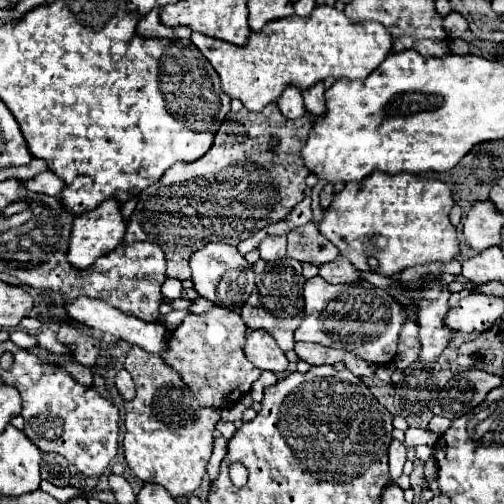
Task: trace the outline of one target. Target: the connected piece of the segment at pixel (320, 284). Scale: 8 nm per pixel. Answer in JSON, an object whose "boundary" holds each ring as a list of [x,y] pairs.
{"boundary":[[[316,276],[304,284],[304,318],[294,338],[318,342],[328,348],[342,348],[370,364],[384,366],[394,362],[398,354],[398,338],[404,322],[406,308],[386,290],[376,288],[368,280],[334,286]]]}

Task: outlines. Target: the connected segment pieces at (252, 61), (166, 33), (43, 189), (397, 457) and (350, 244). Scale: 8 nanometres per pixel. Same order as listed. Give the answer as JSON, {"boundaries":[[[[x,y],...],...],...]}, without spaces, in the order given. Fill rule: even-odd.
{"boundaries":[[[[316,6],[306,18],[292,16],[268,22],[260,32],[248,36],[246,46],[230,46],[218,38],[206,38],[206,34],[192,34],[190,40],[218,72],[222,92],[240,100],[252,112],[276,102],[286,86],[304,90],[328,76],[364,80],[392,48],[392,36],[382,24],[352,22],[332,6]]],[[[152,10],[150,14],[142,16],[138,24],[138,34],[144,38],[174,38],[174,28],[162,26],[160,10]]],[[[46,170],[46,172],[26,180],[24,184],[32,192],[40,192],[40,194],[48,194],[48,196],[58,196],[62,192],[62,186],[64,186],[64,182],[60,182],[60,178],[54,176],[52,170]]],[[[392,440],[390,450],[388,450],[388,458],[390,458],[390,476],[392,476],[392,482],[396,482],[398,476],[402,474],[402,466],[406,462],[406,448],[404,448],[404,444],[398,442],[398,440]]],[[[374,172],[368,178],[364,178],[360,184],[358,182],[348,182],[342,192],[338,192],[326,208],[326,216],[320,224],[320,232],[336,244],[340,254],[348,258],[358,270],[370,270],[368,260],[376,260],[376,272],[384,276],[394,276],[402,272],[404,268],[426,264],[426,262],[450,262],[452,258],[458,256],[460,252],[460,242],[458,242],[458,230],[452,226],[448,214],[454,206],[452,192],[448,190],[448,184],[442,180],[422,180],[420,176],[414,174],[382,174]]]]}

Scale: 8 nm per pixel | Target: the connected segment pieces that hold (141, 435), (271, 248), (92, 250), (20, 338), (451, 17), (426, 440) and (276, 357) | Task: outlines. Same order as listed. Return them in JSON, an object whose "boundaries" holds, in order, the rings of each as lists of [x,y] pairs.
{"boundaries":[[[[134,346],[126,358],[126,368],[136,384],[136,396],[124,402],[126,462],[140,480],[162,484],[174,498],[188,496],[200,486],[206,474],[206,464],[214,448],[214,424],[220,418],[220,410],[198,406],[190,388],[182,384],[180,374],[162,362],[160,356]]],[[[268,236],[258,246],[260,258],[264,262],[276,262],[286,256],[286,236]]],[[[108,198],[106,202],[102,202],[102,206],[74,218],[70,248],[68,248],[70,264],[80,270],[90,268],[96,258],[100,258],[100,256],[108,254],[110,250],[114,250],[116,246],[120,246],[124,234],[126,234],[126,220],[122,216],[122,206],[118,206],[116,198]]],[[[16,330],[11,334],[10,340],[14,341],[14,343],[22,349],[29,349],[37,345],[36,337],[22,330]]],[[[450,12],[444,18],[444,26],[452,38],[462,38],[468,32],[468,22],[458,12]]],[[[408,428],[406,430],[406,446],[418,446],[418,444],[426,444],[433,447],[438,441],[438,434],[430,432],[430,430],[416,430],[416,428]]],[[[252,330],[246,336],[246,356],[260,370],[284,372],[288,368],[288,358],[274,342],[274,338],[266,330]]]]}

